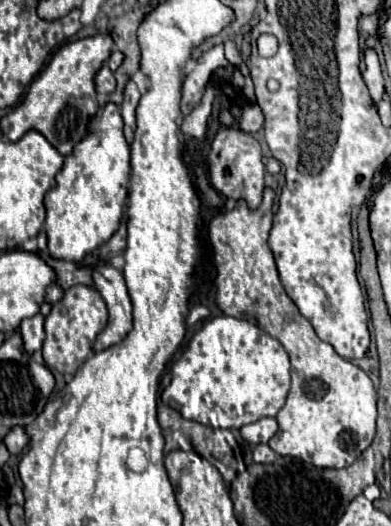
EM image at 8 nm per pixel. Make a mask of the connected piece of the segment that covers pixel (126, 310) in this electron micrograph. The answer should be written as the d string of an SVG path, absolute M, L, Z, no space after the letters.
M97 265L93 271L93 281L109 309L109 323L91 345L93 351L103 351L115 343L121 343L131 331L132 302L123 275L113 265Z

